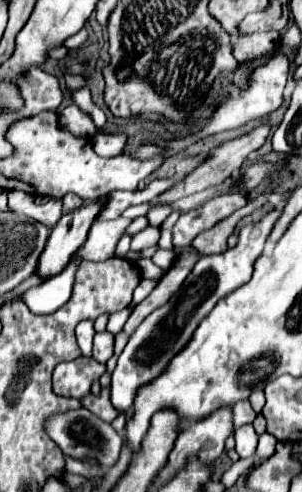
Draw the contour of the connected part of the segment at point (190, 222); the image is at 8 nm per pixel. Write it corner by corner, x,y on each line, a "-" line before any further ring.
226,192
222,196
216,196
202,204
200,208
194,208
190,212
180,214
178,222
174,224
174,248
190,248
192,240
202,234
204,230
212,228
218,220
230,216
238,208
246,206
246,196
242,192

